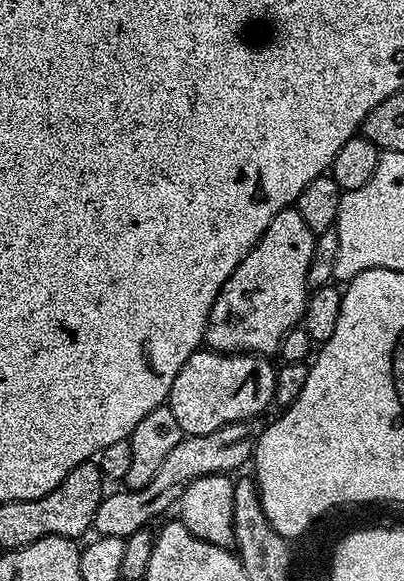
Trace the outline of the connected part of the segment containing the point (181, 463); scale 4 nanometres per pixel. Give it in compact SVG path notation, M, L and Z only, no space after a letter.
M246 421L229 423L217 431L209 431L209 435L200 437L184 436L173 451L169 451L169 456L161 463L161 468L157 470L157 475L145 483L145 487L140 489L120 488L120 493L108 492L103 498L103 502L97 507L95 516L94 532L100 537L122 537L124 539L132 537L135 533L144 532L148 528L154 517L162 515L166 509L174 510L179 504L181 495L185 495L185 487L193 483L193 479L204 477L209 473L232 472L231 468L249 453L249 438L252 436L252 426Z

